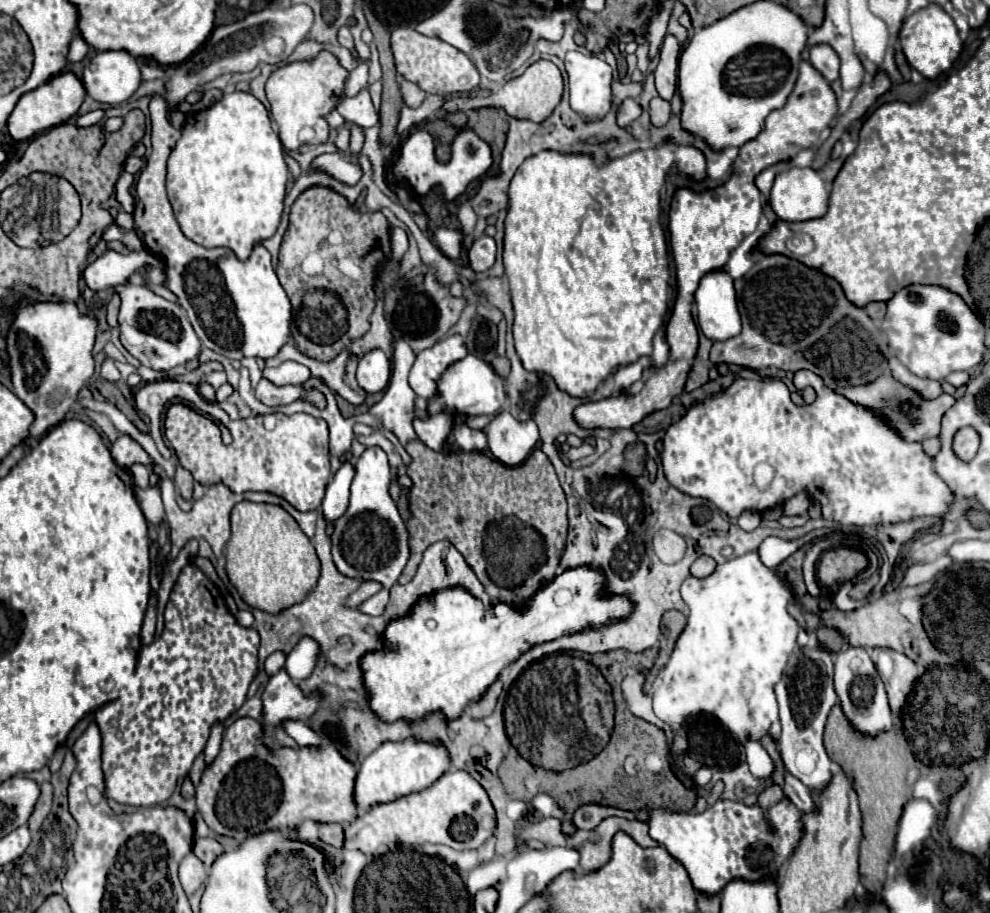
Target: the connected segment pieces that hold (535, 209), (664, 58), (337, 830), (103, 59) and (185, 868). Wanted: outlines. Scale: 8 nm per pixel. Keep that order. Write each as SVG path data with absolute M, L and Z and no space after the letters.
M671 142L663 144L657 150L637 150L621 158L613 158L603 166L595 166L591 156L579 154L559 154L553 150L545 150L527 158L515 172L511 186L509 186L509 210L505 218L505 248L503 248L503 262L505 272L509 278L509 290L515 310L513 320L513 338L517 354L529 372L547 374L555 380L557 388L567 392L573 398L589 398L597 386L611 376L621 366L629 366L643 356L651 356L653 350L653 336L663 326L669 312L669 260L667 260L667 240L660 224L660 198L665 176L673 170L687 174L693 182L701 182L705 178L705 158L693 146L673 146Z
M665 36L663 46L661 46L661 60L655 74L655 86L657 92L663 100L671 100L677 88L677 66L679 66L679 54L681 54L681 44L677 42L675 36Z
M321 824L319 840L325 844L331 844L335 848L343 846L343 828L341 824Z
M127 50L97 52L87 60L81 82L87 96L103 104L121 104L129 100L141 84L137 60Z
M187 854L183 862L179 864L179 880L187 896L191 896L195 890L199 890L205 882L205 866L195 854Z

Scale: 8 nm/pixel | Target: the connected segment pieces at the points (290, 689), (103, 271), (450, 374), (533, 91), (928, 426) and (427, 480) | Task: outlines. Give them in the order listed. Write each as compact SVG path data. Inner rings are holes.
M279 670L269 678L263 692L263 720L265 720L265 742L271 746L273 726L293 718L293 720L309 720L309 716L317 710L317 702L321 694L307 698L301 694L299 686L293 686L293 680L285 670Z
M147 248L129 252L129 254L117 254L109 250L85 268L83 280L91 290L97 292L103 288L125 284L133 272L137 270L143 272L145 266L163 268L163 262L157 254L147 252Z
M467 354L463 360L453 362L437 382L435 396L427 402L427 414L435 416L439 412L461 414L461 416L481 416L495 414L505 404L505 384L503 378L485 360Z
M539 60L535 64L531 64L523 76L509 80L501 90L493 92L491 96L485 98L455 98L443 104L441 110L445 112L469 112L469 110L479 110L479 108L503 108L511 118L519 118L519 120L531 120L531 122L545 122L553 110L557 108L557 104L561 102L561 94L563 94L563 76L559 72L559 68L549 62L549 60Z
M883 374L881 378L877 378L877 382L871 382L869 386L845 388L845 390L839 390L839 394L847 396L851 402L867 406L867 408L875 410L877 414L889 418L891 426L909 442L923 442L925 438L937 436L941 432L943 414L955 404L955 398L951 394L941 394L941 398L935 398L935 400L917 398L917 394L913 394L913 390L909 390L907 386L901 386L901 382L893 382L893 378L889 374Z
M411 442L407 444L407 454L413 458L407 466L407 474L413 480L411 488L411 520L409 526L409 546L411 546L411 558L409 566L405 566L405 574L401 574L399 584L405 584L413 578L417 564L421 560L421 554L427 546L439 540L451 540L457 550L463 554L463 558L473 566L475 574L481 578L487 594L491 596L491 602L525 602L541 582L547 582L553 578L561 550L565 546L565 534L567 534L567 502L565 494L561 490L561 484L557 480L555 468L549 462L549 458L541 452L541 448L533 450L529 458L521 466L503 466L501 462L477 454L477 452L433 452L423 442ZM495 500L505 500L505 510L499 510L493 514ZM507 508L513 516L521 518L523 522L529 522L545 542L545 562L535 566L523 580L523 584L513 588L501 588L497 586L489 574L487 574L487 562L483 556L483 534L487 524L497 516L507 516Z

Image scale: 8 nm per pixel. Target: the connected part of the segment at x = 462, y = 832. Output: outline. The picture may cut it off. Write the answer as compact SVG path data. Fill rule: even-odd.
M447 770L439 780L421 792L397 798L389 804L371 806L345 828L345 848L361 850L367 856L381 856L395 842L421 846L425 842L445 844L455 850L479 848L495 830L495 810L481 784L463 770Z

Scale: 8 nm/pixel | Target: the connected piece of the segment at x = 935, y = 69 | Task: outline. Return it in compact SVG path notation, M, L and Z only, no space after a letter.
M929 4L925 8L913 12L903 22L901 32L899 32L899 40L901 40L903 54L905 54L907 62L915 70L919 70L925 78L935 78L935 76L947 72L953 66L953 62L957 60L961 46L963 46L953 18L937 4Z

